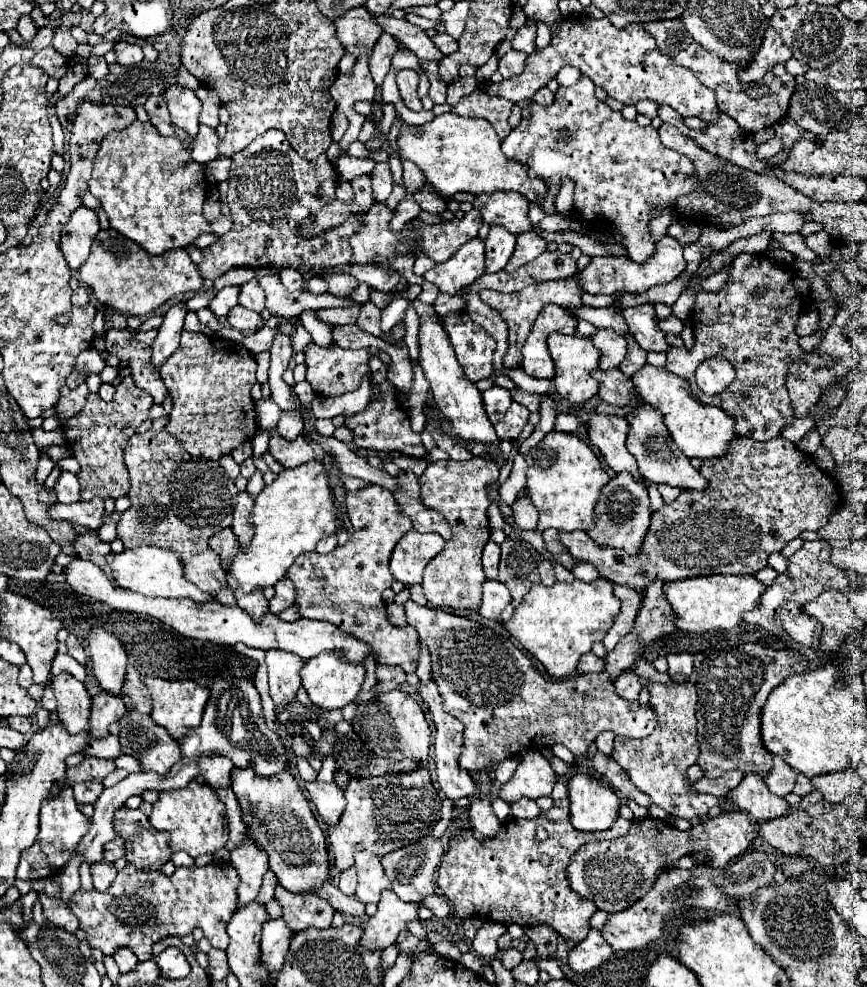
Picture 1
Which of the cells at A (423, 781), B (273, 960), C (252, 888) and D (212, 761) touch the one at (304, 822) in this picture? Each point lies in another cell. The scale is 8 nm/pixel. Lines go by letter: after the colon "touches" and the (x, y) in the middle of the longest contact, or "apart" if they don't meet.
A: touches (327, 847)
B: apart
C: touches (259, 848)
D: touches (229, 777)

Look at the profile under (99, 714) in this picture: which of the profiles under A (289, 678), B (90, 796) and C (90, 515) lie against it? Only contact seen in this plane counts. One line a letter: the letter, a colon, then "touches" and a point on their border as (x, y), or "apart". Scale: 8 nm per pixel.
A: apart
B: apart
C: apart

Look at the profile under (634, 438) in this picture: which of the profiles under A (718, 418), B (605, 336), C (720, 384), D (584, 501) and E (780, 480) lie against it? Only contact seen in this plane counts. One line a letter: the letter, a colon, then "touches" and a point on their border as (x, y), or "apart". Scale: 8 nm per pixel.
A: touches (667, 429)
B: apart
C: apart
D: apart
E: touches (699, 490)

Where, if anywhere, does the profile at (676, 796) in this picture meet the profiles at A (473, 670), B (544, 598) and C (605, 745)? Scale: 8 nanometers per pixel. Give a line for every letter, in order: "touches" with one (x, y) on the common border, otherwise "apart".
A: touches (649, 733)
B: apart
C: touches (613, 745)

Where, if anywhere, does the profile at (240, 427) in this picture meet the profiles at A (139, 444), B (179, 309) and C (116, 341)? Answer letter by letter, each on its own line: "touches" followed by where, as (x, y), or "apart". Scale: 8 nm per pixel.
A: touches (186, 450)
B: touches (174, 352)
C: touches (163, 382)

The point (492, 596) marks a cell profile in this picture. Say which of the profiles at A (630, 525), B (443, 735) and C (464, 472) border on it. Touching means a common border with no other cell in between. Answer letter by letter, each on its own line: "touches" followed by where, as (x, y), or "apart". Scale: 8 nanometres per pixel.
A: apart
B: apart
C: touches (482, 595)

